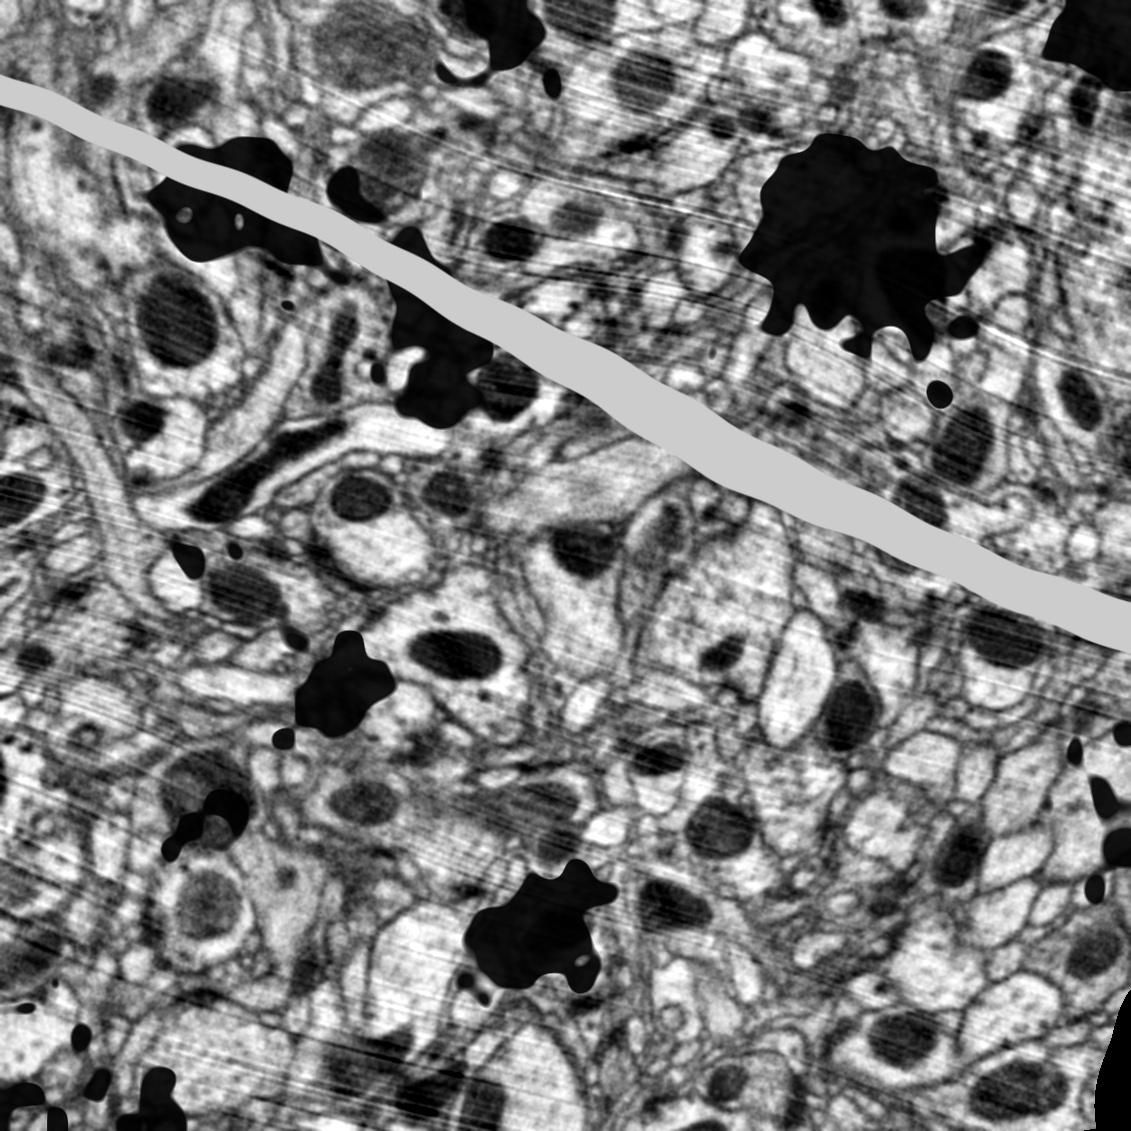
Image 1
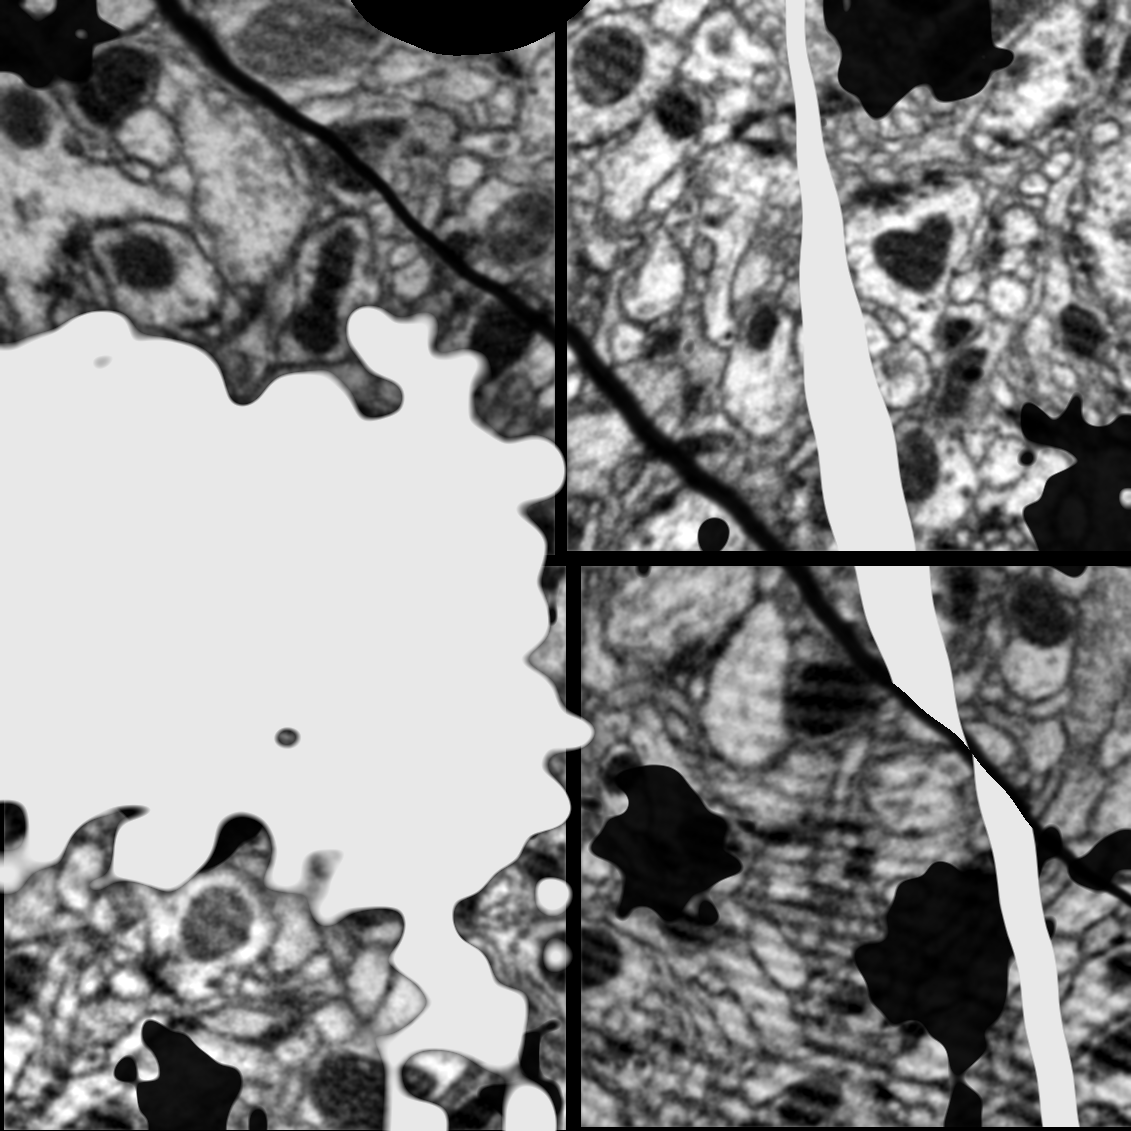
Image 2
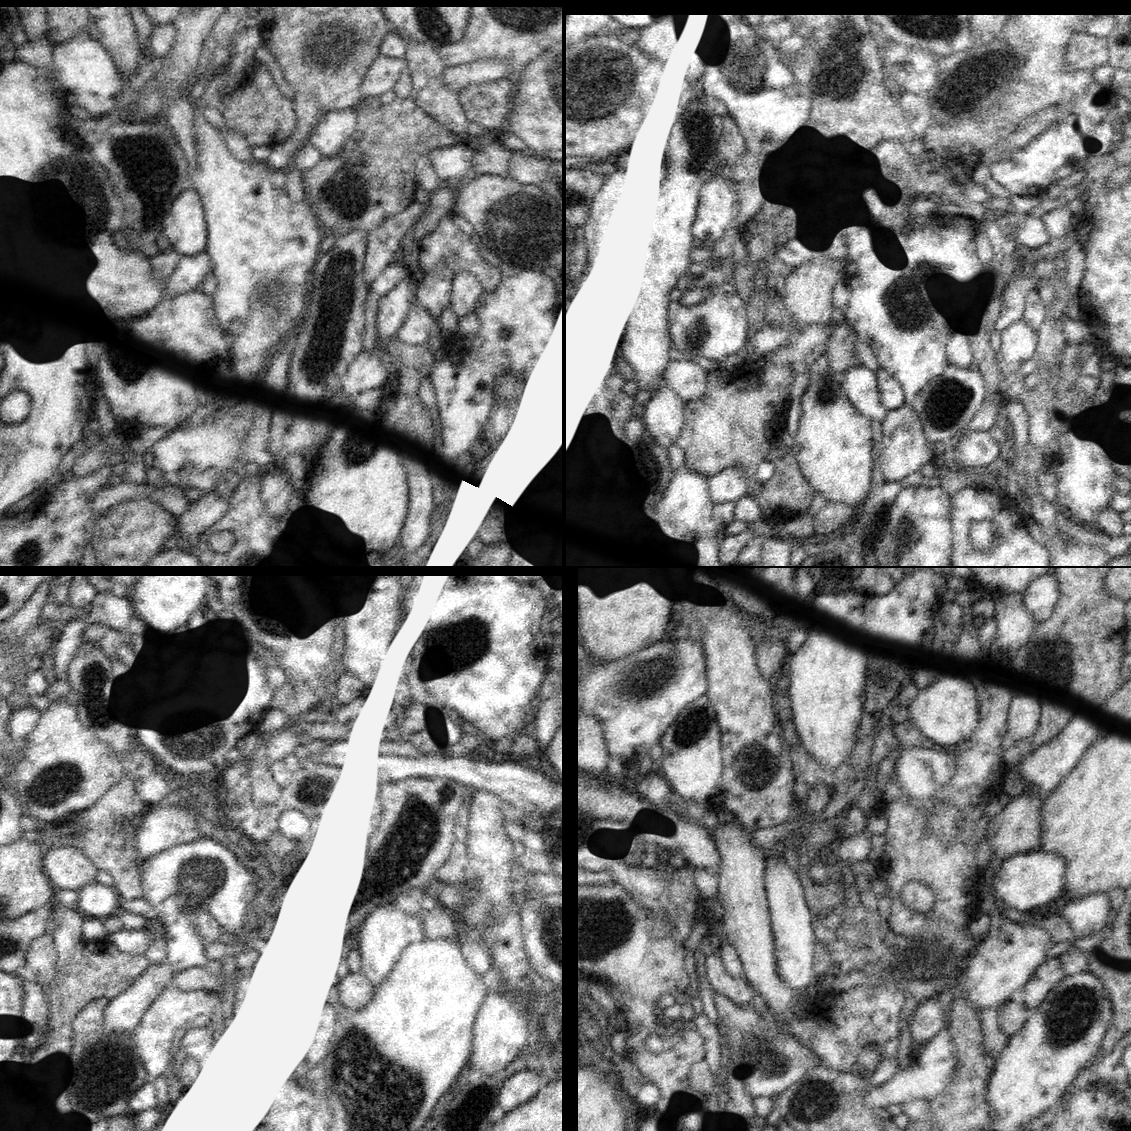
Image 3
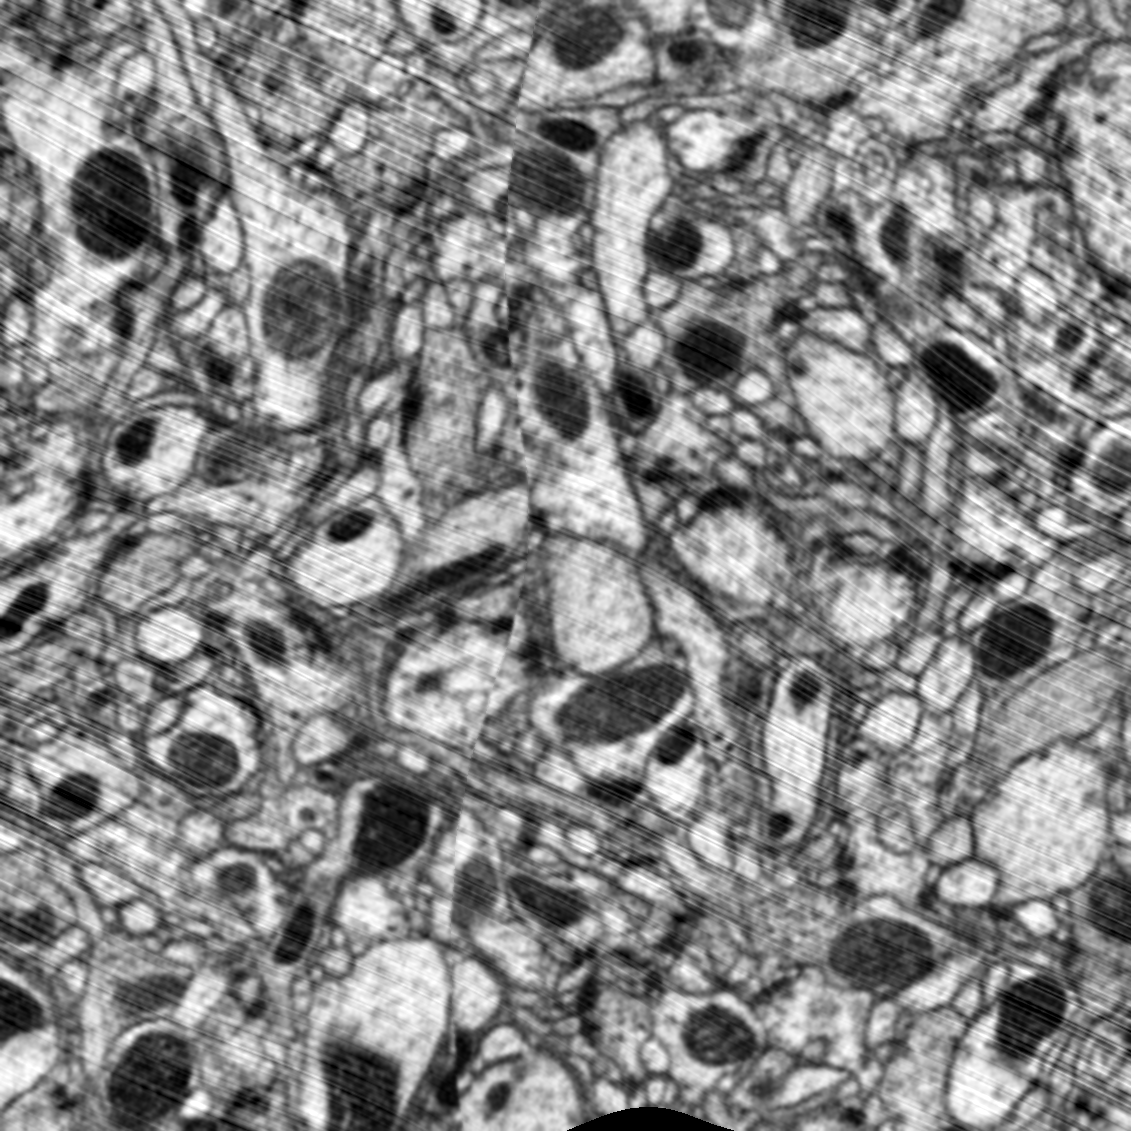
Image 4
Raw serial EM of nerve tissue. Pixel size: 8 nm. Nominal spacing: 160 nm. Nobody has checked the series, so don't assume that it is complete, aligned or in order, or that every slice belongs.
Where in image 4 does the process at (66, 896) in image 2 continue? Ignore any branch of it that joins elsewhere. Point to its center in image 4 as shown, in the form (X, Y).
(110, 887)

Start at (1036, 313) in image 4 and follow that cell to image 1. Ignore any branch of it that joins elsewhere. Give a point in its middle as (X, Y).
(1005, 374)

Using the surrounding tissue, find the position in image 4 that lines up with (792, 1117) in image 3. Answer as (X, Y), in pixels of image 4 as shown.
(749, 1099)

